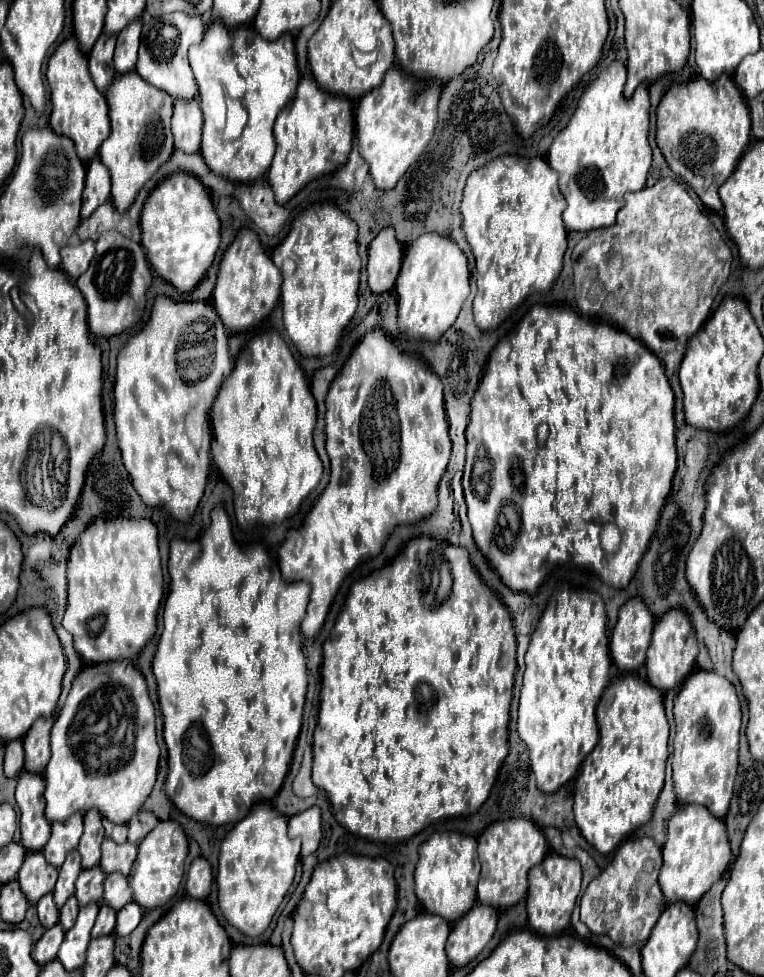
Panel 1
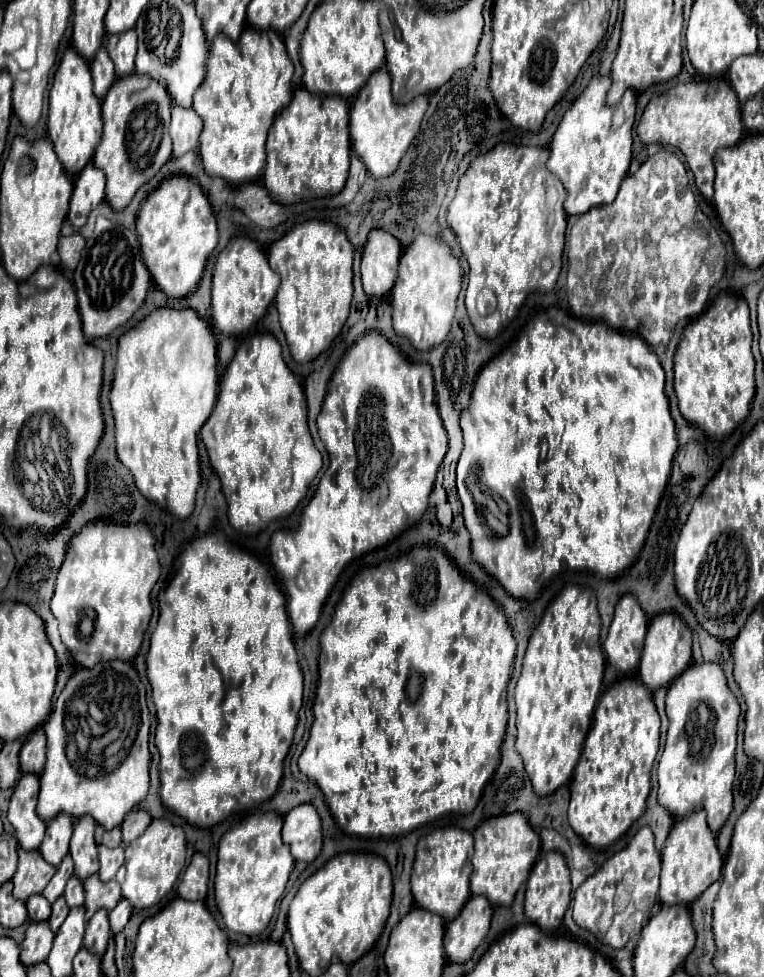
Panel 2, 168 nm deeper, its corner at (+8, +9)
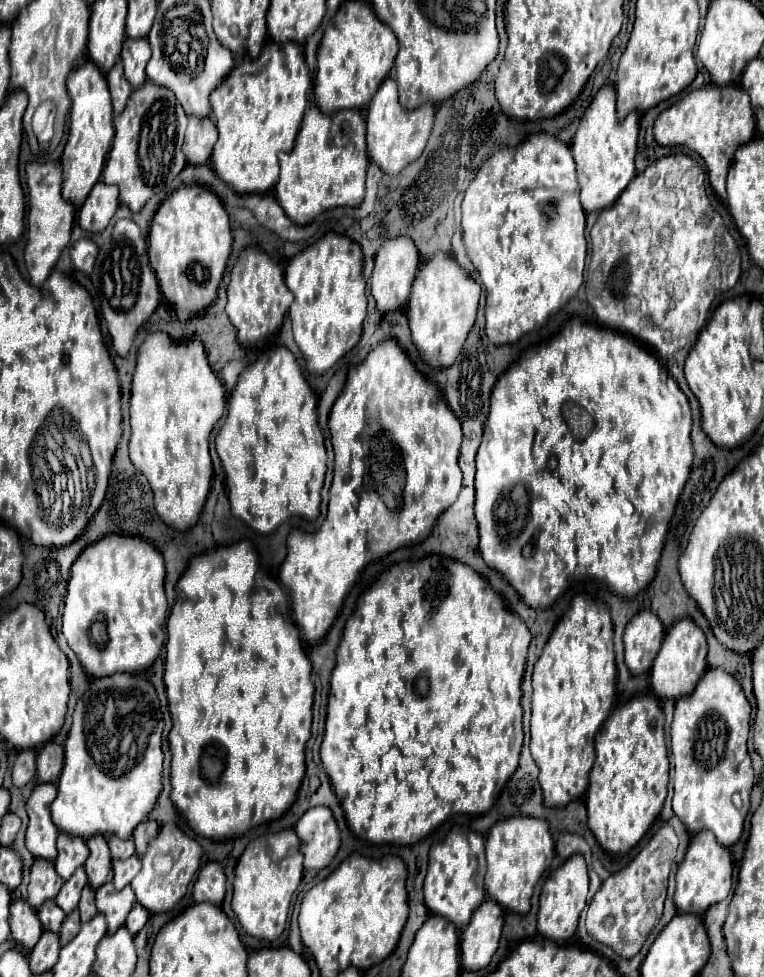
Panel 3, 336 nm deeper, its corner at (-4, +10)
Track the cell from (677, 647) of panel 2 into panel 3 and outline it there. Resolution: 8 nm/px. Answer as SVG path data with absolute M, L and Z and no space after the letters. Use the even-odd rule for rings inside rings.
M683 618L679 622L675 622L669 628L669 632L665 634L663 646L651 668L651 688L653 688L655 696L679 700L679 698L691 694L695 690L699 678L707 670L705 656L707 656L707 642L705 642L703 630L691 618Z

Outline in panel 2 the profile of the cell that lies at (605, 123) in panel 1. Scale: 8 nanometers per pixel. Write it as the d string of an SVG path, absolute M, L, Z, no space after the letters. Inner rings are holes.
M595 75L589 81L589 85L583 89L583 93L577 97L577 101L569 107L569 111L563 115L549 145L551 155L547 161L547 169L559 177L559 181L567 191L563 203L567 215L583 215L597 205L613 203L619 185L625 179L631 165L637 95L631 89L625 91L623 99L619 101L623 121L619 127L613 127L609 123L609 105L605 103L609 85L611 85L611 77Z

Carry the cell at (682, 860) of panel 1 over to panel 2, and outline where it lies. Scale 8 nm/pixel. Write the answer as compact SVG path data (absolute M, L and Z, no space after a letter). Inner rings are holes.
M695 811L695 815L687 815L687 819L675 821L665 841L661 853L661 889L659 899L663 905L689 905L693 903L701 891L705 891L711 883L721 877L723 857L717 849L715 835L707 827L707 817L703 811Z

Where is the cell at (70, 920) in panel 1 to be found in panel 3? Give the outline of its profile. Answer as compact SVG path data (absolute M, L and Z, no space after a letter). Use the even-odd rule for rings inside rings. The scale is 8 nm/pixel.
M75 910L75 912L71 912L71 914L63 920L63 926L61 926L61 930L59 930L59 942L61 942L61 946L65 946L71 938L75 938L75 934L79 932L79 926L81 926L81 922L79 922L79 912Z

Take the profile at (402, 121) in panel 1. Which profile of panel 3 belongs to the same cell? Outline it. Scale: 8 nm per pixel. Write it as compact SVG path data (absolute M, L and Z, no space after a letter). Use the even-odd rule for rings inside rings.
M387 78L367 108L367 148L369 158L385 172L385 174L399 174L407 164L417 160L427 144L435 118L435 106L423 104L415 110L401 108L397 98L397 86L393 78Z

